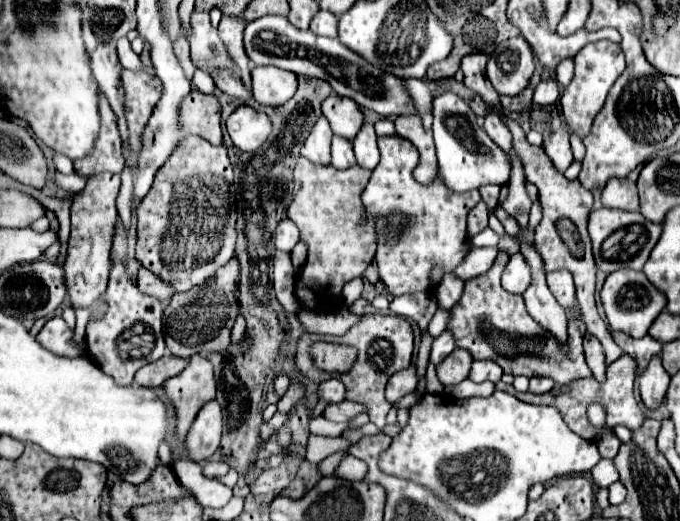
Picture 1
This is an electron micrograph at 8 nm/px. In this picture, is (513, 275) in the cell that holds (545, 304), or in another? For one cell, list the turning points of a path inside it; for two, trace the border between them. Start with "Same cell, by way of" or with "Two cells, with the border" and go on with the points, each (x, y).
Two cells, with the border (520, 252), (523, 254), (530, 269), (530, 283), (522, 296)

